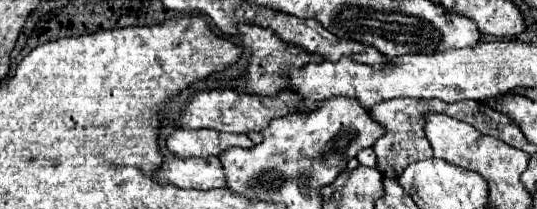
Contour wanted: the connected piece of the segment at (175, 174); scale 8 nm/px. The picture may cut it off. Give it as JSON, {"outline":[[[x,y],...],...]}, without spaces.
{"outline":[[[217,156],[207,158],[169,158],[155,174],[159,182],[169,182],[179,188],[225,188],[225,172]]]}

